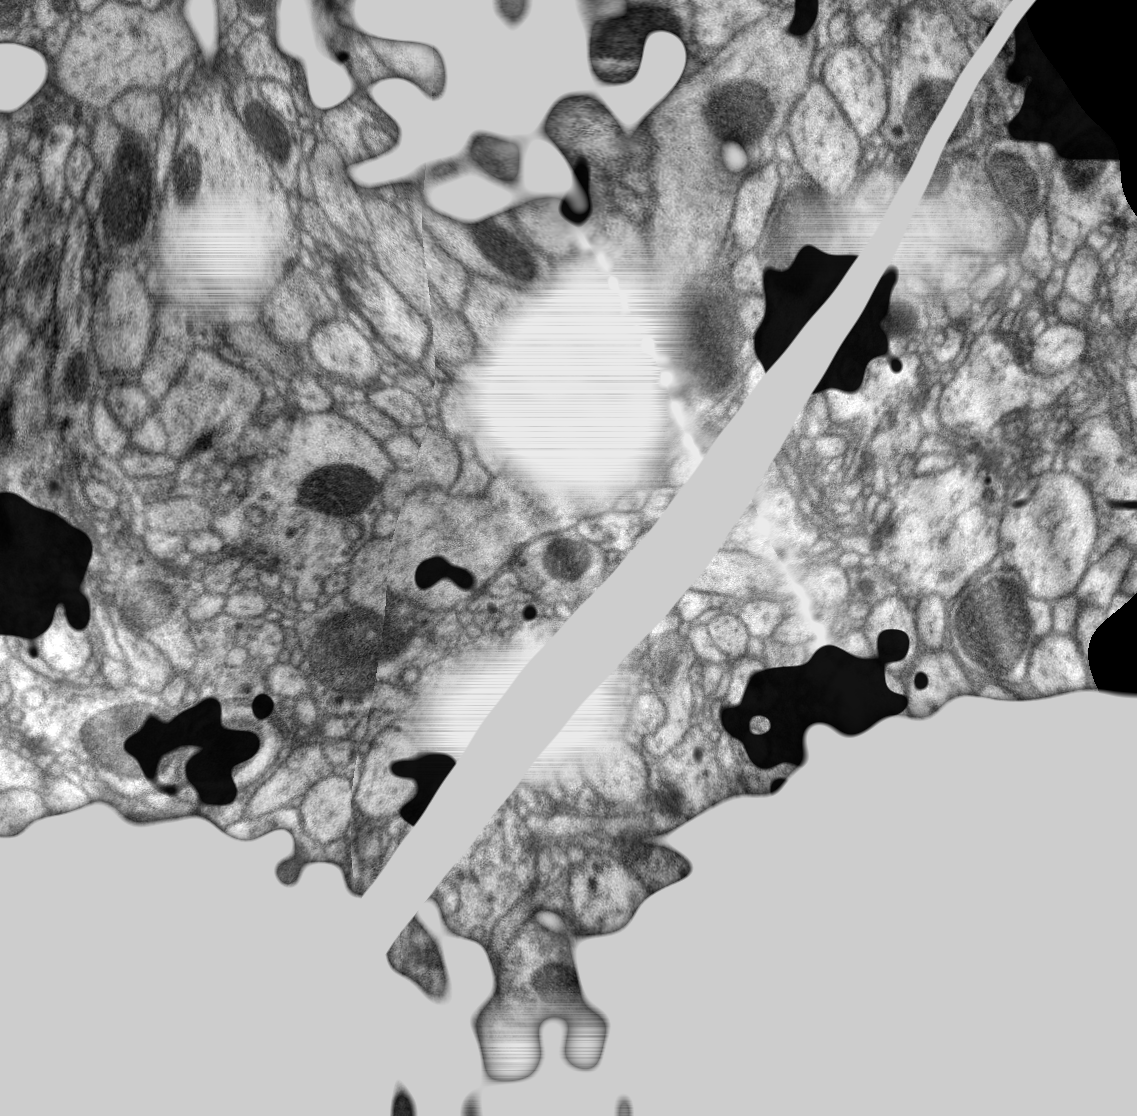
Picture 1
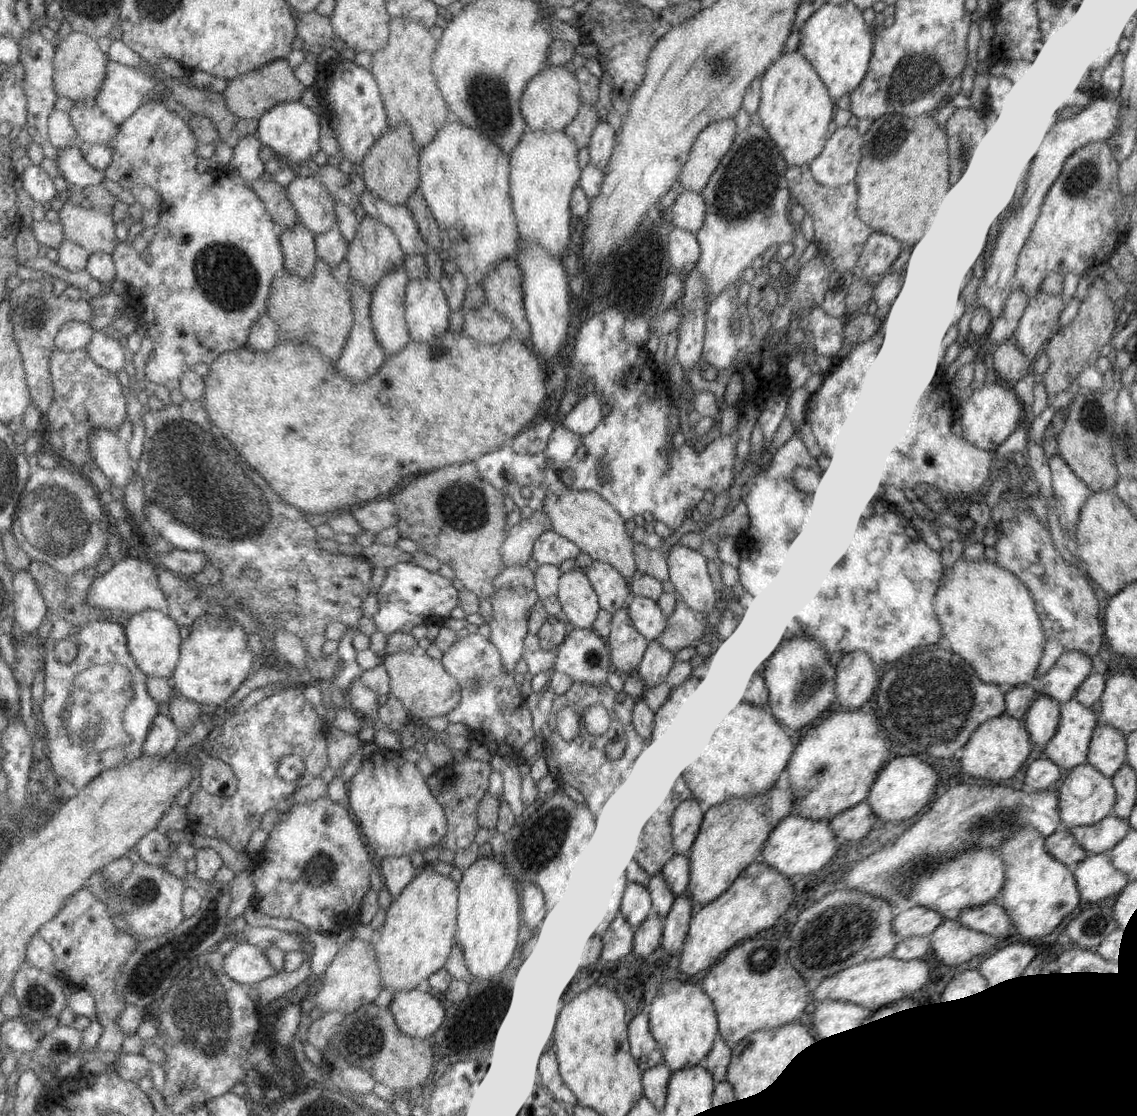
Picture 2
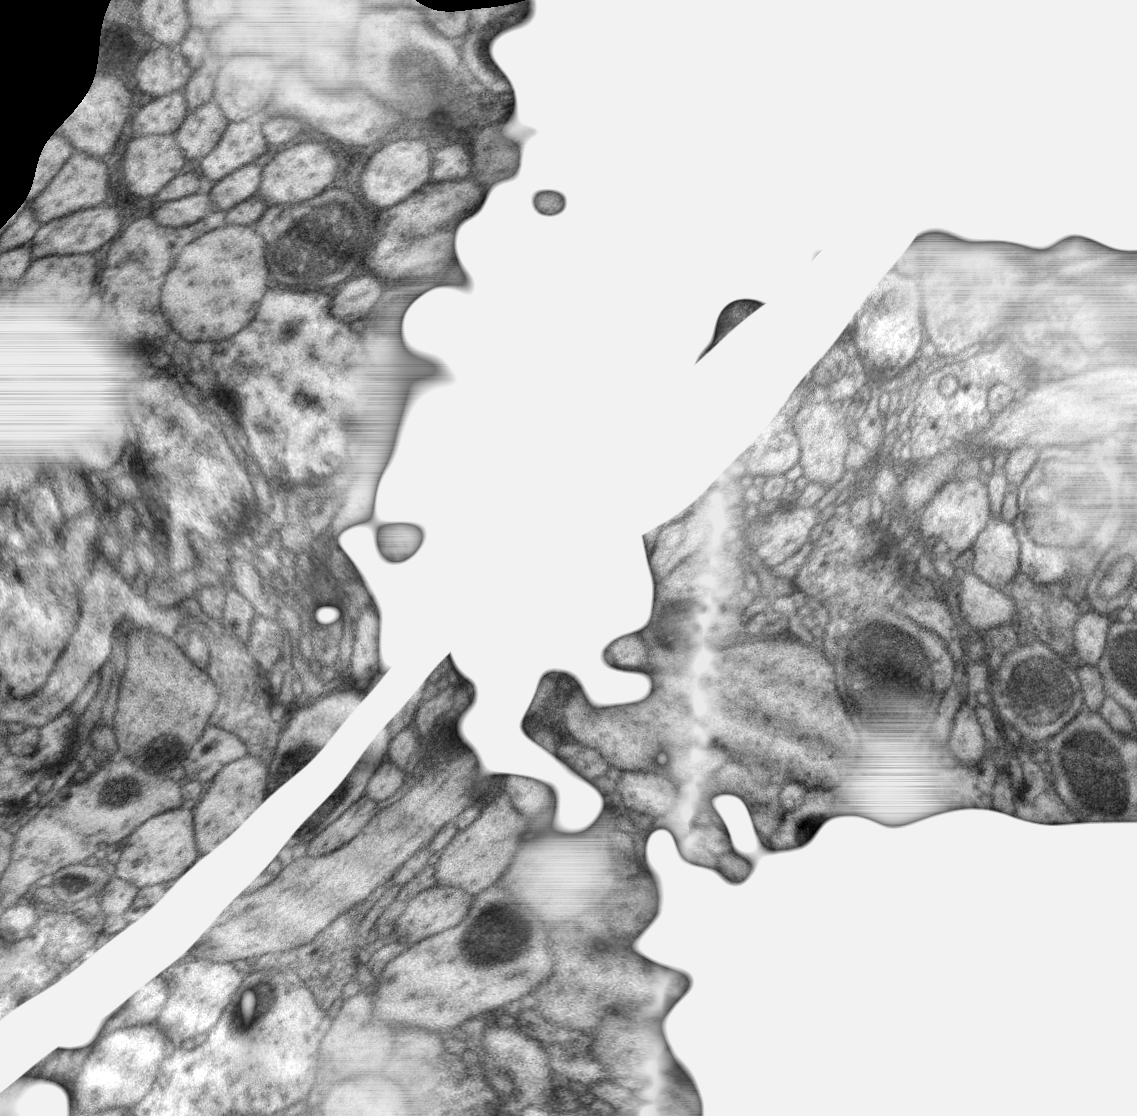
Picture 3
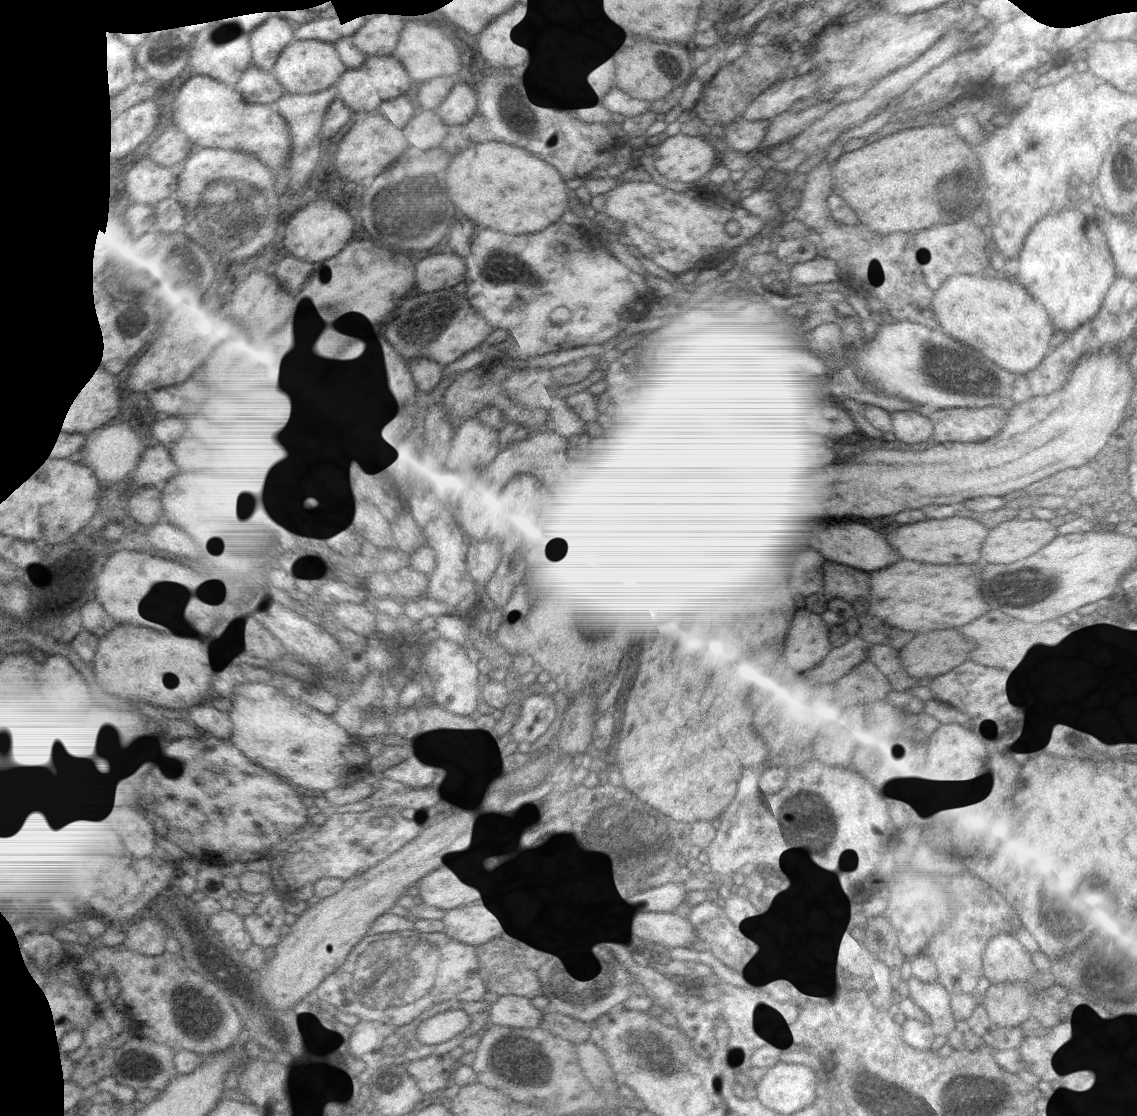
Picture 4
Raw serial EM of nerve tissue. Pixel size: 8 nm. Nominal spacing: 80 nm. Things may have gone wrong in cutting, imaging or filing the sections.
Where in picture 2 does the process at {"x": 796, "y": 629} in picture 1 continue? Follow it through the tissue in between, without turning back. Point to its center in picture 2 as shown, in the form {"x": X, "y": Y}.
{"x": 647, "y": 618}

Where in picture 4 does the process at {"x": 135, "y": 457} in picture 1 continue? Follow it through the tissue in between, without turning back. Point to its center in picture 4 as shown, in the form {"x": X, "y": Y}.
{"x": 935, "y": 999}

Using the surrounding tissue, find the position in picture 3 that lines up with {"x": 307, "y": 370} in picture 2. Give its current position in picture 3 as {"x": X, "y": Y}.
{"x": 762, "y": 755}

